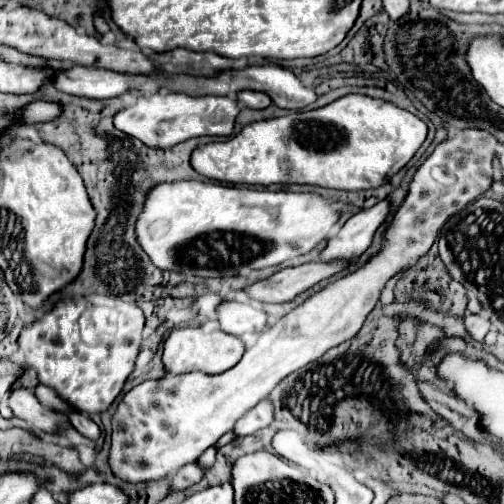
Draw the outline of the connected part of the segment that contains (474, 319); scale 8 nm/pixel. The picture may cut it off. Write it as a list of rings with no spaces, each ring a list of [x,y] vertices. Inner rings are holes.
[[[469,313],[465,317],[465,329],[467,329],[467,333],[471,335],[473,341],[481,341],[489,333],[491,323],[489,323],[489,319],[485,315],[471,315]]]

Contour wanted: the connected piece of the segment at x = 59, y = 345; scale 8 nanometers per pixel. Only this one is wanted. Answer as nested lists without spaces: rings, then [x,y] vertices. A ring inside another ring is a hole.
[[[109,295],[65,299],[65,301],[59,301],[39,321],[35,321],[33,325],[21,331],[19,347],[23,351],[25,363],[37,371],[39,381],[43,385],[53,387],[67,403],[77,407],[77,411],[81,413],[101,413],[121,393],[121,387],[127,375],[135,367],[135,359],[141,345],[143,323],[145,323],[143,311],[135,303],[125,303]]]

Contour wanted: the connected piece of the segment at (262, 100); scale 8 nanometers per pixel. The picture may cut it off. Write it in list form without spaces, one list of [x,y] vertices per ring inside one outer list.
[[[241,91],[241,93],[237,93],[237,101],[251,109],[265,109],[271,105],[271,99],[259,91]]]

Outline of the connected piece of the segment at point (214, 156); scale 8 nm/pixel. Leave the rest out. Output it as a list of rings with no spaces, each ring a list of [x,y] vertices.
[[[349,93],[319,109],[289,111],[277,119],[249,123],[227,141],[197,147],[191,165],[207,179],[231,185],[299,183],[361,191],[387,183],[409,163],[425,137],[427,125],[407,109],[383,99]]]

